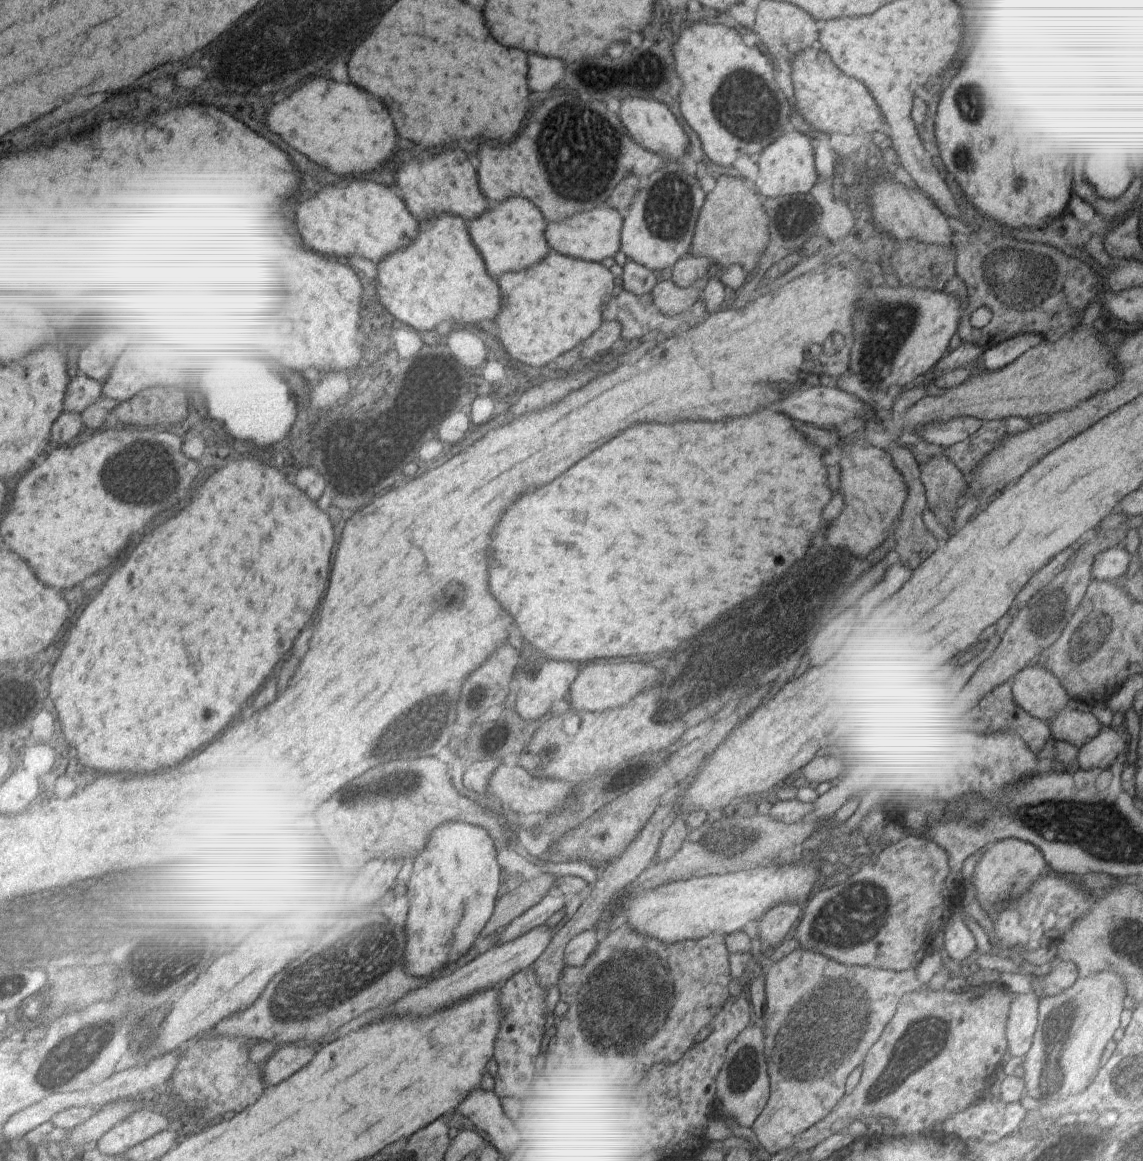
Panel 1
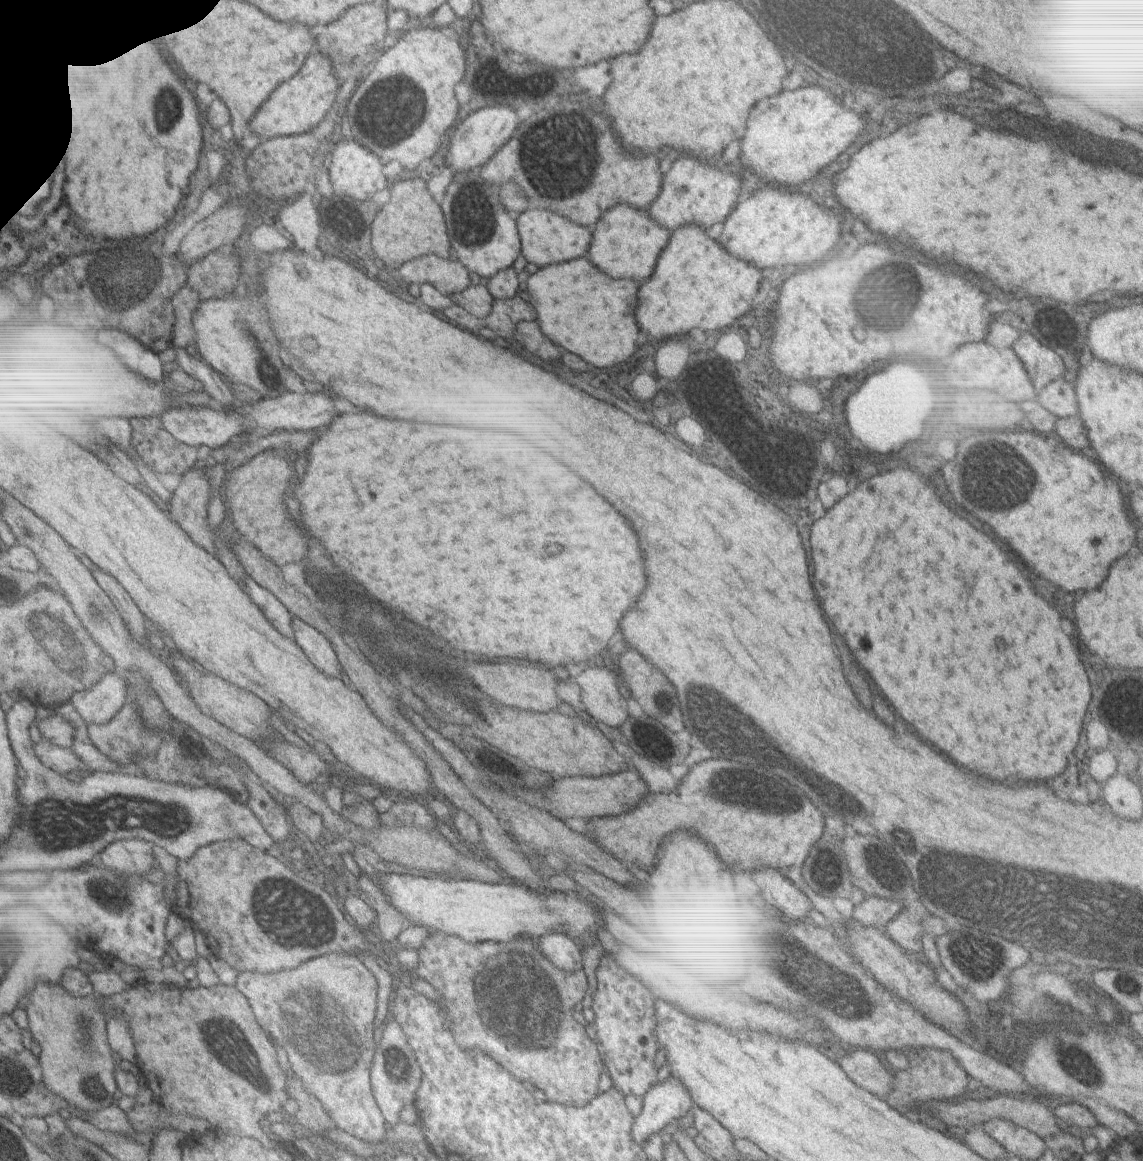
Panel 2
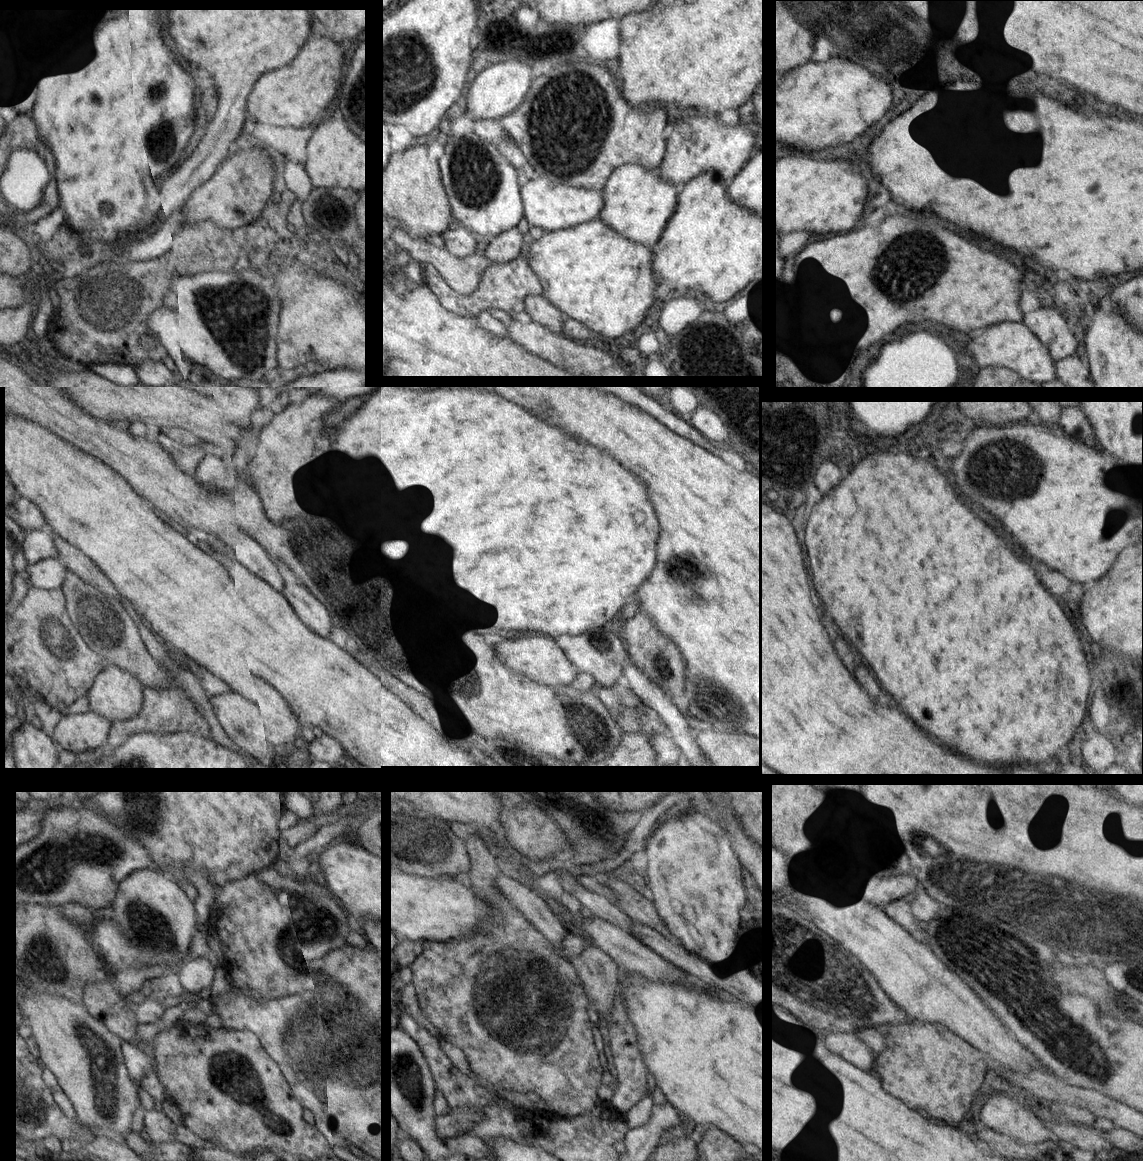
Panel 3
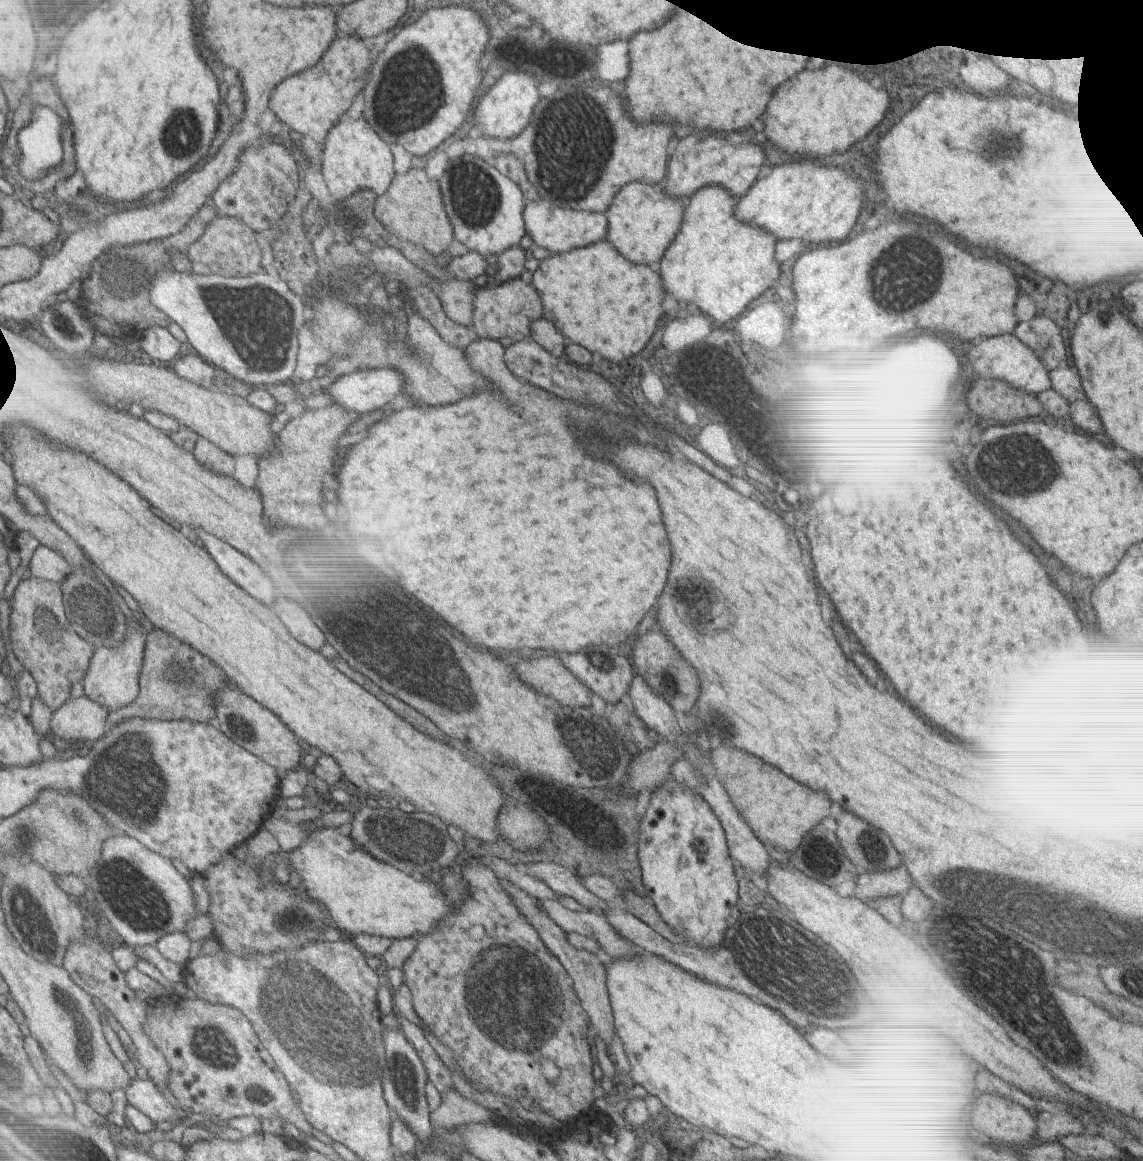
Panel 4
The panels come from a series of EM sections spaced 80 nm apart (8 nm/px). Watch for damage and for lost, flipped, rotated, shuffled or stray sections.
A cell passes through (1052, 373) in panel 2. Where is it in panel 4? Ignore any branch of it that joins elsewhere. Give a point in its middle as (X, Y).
(1040, 334)

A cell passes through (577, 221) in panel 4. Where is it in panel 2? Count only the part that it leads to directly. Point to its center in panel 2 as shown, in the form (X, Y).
(547, 238)

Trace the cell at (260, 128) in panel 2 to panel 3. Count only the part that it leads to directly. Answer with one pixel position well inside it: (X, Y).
(292, 96)

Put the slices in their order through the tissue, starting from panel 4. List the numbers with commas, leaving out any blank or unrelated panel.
4, 3, 1, 2

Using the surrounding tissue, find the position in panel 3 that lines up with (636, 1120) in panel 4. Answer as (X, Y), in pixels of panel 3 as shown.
(643, 1123)

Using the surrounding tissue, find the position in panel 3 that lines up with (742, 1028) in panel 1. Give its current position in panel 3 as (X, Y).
(407, 1031)

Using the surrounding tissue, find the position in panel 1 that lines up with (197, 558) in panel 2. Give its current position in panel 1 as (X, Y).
(945, 558)

